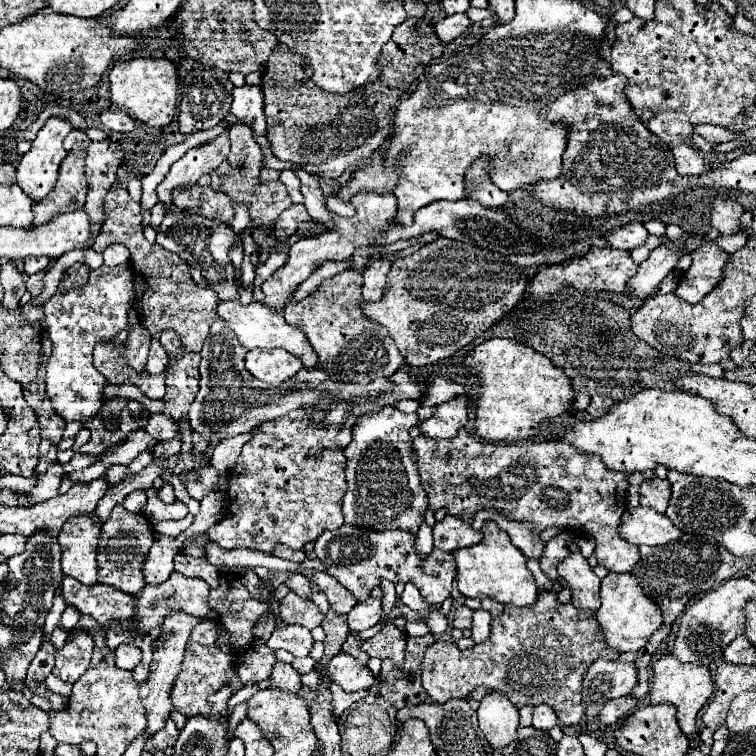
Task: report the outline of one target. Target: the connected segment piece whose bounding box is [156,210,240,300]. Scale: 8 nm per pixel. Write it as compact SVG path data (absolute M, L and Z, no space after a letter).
M176 210L172 214L166 214L162 224L158 226L158 238L156 238L156 242L162 248L178 254L190 266L192 280L200 288L212 288L220 300L236 300L240 296L240 292L232 280L234 266L228 258L228 248L236 240L240 240L240 238L234 236L230 226L216 224L210 218L196 216L196 214L190 214L186 210Z

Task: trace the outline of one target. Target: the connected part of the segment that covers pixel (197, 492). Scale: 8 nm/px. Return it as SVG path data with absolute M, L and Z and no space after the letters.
M200 468L198 472L196 470L188 472L188 476L186 476L188 494L196 500L202 500L208 492L214 490L214 484L216 484L218 476L220 474L216 472L216 468Z

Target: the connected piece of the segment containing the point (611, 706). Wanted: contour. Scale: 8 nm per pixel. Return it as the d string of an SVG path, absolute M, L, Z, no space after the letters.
M632 696L616 698L616 700L608 702L608 704L600 710L600 716L598 716L598 718L600 718L600 722L602 722L602 724L610 726L610 724L614 724L616 720L620 720L620 718L628 716L636 706L638 706L638 700L636 700L636 698L632 698Z

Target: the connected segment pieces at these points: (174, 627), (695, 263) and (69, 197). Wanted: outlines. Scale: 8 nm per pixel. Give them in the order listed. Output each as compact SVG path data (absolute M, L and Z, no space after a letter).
M170 612L162 624L162 642L158 644L156 652L154 652L154 658L152 658L152 672L150 672L150 678L140 684L140 700L148 712L148 722L146 722L146 728L144 728L144 734L150 738L152 734L156 734L158 730L164 728L164 722L172 710L172 704L170 704L170 692L174 688L174 682L176 682L176 676L180 674L180 664L182 664L182 658L184 658L184 648L186 648L186 642L190 638L190 632L196 624L202 619L194 617L189 614L180 612Z
M706 238L690 256L692 266L682 276L682 282L678 284L674 294L688 300L690 304L696 304L724 278L724 268L728 266L728 252L724 252L716 242Z
M72 148L72 152L68 152L68 156L64 158L60 166L60 176L54 188L44 200L34 204L36 222L32 228L52 220L54 216L62 212L76 212L78 208L84 206L86 192L88 192L88 182L84 174L84 158L86 158L84 148Z

